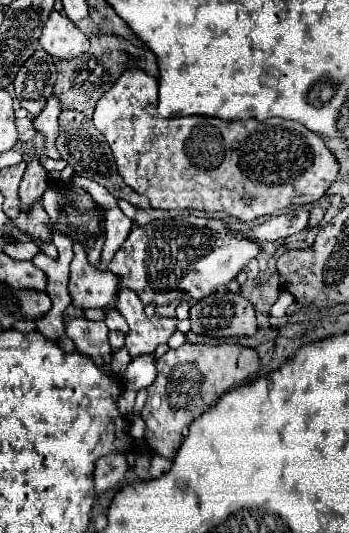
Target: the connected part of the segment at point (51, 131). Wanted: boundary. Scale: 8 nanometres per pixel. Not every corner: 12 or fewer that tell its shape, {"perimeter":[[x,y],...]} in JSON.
{"perimeter":[[50,97],[34,127],[46,135],[46,155],[60,159],[54,147],[62,105]]}

